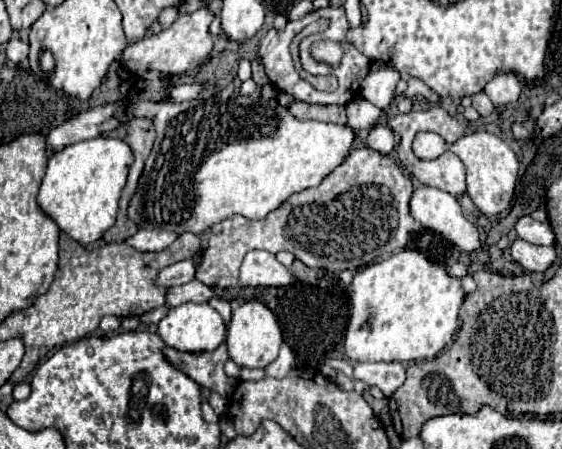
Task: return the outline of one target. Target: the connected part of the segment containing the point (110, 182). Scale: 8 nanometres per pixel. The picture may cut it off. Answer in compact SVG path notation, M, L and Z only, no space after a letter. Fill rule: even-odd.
M95 137L67 145L49 157L47 173L39 187L37 201L41 209L53 217L61 231L71 235L81 245L89 245L115 223L117 203L131 163L133 151L123 139Z

